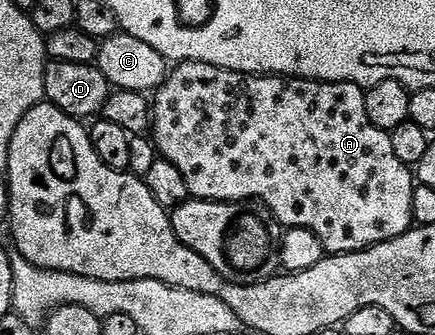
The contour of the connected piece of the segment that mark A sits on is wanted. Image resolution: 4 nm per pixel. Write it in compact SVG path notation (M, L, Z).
M184 61L175 64L169 70L164 84L159 85L152 97L154 124L152 140L155 149L165 160L171 161L184 175L184 183L188 183L191 198L200 201L236 201L250 203L250 200L263 201L270 208L269 216L292 229L307 229L320 239L323 250L327 254L359 253L362 249L370 249L385 241L404 235L414 225L412 215L412 195L416 184L415 174L411 166L400 163L392 151L392 139L389 132L376 127L368 119L366 110L366 89L361 85L344 83L343 81L303 81L277 75L251 75L249 73L233 73L208 63Z

